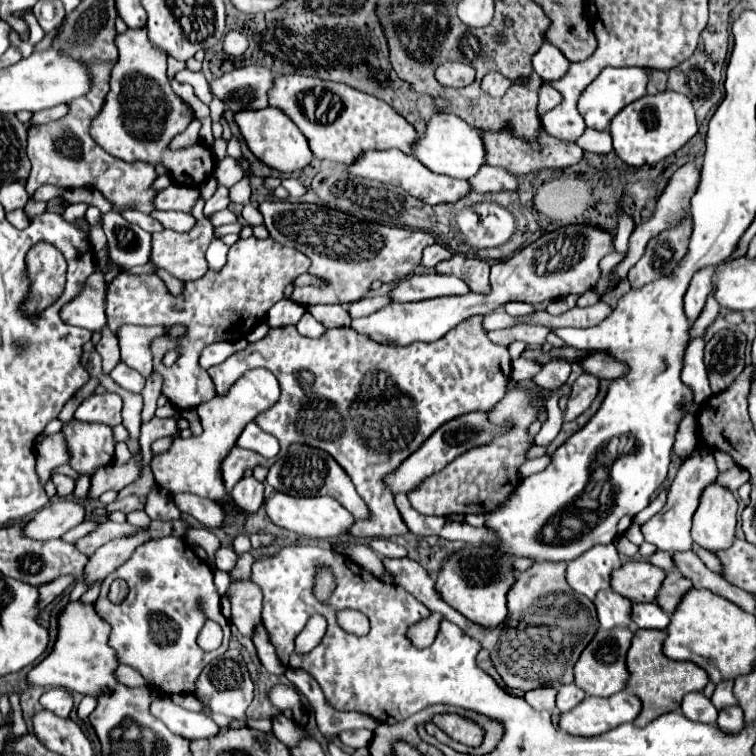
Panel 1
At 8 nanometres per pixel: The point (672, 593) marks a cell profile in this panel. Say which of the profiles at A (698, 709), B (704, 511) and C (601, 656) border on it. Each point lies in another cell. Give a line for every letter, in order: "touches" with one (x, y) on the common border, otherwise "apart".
A: apart
B: apart
C: apart

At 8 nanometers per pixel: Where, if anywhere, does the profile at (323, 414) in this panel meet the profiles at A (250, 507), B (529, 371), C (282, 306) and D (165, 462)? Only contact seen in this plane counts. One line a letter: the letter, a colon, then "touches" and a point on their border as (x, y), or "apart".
A: touches (235, 485)
B: touches (511, 369)
C: touches (283, 325)
D: touches (251, 369)

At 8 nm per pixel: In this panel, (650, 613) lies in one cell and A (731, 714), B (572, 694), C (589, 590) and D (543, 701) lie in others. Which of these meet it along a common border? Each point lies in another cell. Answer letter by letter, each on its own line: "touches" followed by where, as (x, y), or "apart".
A: apart
B: apart
C: apart
D: apart

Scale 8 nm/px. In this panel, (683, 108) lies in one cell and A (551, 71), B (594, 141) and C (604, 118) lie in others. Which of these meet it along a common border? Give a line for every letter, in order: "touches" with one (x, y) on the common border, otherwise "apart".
A: apart
B: touches (611, 139)
C: touches (624, 107)

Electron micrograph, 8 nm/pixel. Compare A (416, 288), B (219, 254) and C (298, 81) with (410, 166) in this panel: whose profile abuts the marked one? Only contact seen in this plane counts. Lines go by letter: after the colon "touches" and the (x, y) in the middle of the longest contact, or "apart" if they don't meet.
A: apart
B: apart
C: touches (381, 150)

